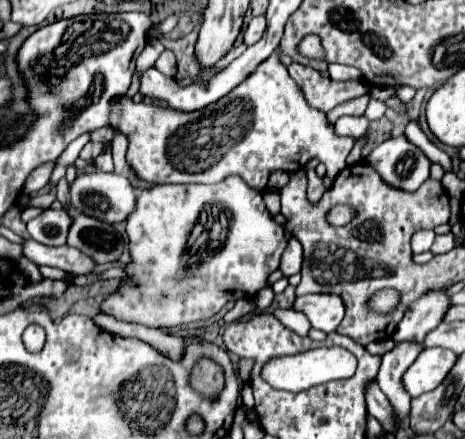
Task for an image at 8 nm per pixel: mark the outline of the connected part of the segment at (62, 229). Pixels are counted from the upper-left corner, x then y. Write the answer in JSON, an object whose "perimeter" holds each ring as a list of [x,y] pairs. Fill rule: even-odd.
{"perimeter":[[[46,209],[40,217],[28,223],[28,233],[34,241],[42,245],[64,245],[70,227],[72,227],[72,217],[68,215],[68,211]]]}

